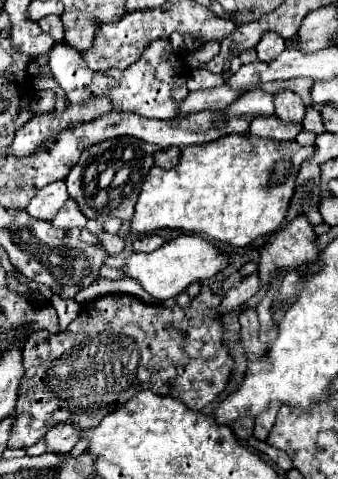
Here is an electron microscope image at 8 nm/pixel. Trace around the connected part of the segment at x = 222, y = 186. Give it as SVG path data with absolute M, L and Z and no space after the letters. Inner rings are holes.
M245 134L187 146L181 152L177 168L163 170L155 166L147 174L131 230L153 232L159 228L177 228L221 244L247 248L281 226L299 168L313 150L313 146L299 146L297 142L271 142L267 138L247 138Z

